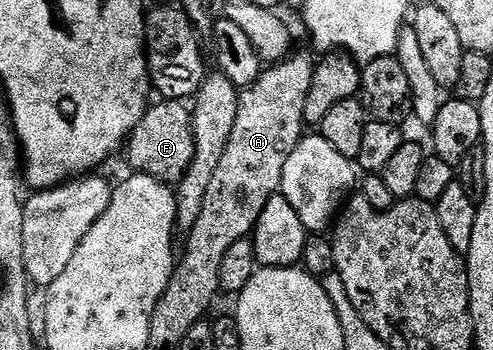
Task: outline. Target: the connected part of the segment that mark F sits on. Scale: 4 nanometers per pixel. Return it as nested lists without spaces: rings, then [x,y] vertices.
[[[159,100],[144,114],[135,131],[125,143],[127,162],[135,172],[153,176],[158,182],[178,184],[183,173],[193,164],[195,136],[191,110],[179,100]]]

